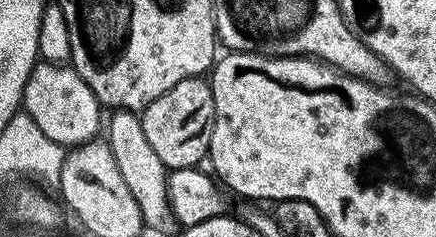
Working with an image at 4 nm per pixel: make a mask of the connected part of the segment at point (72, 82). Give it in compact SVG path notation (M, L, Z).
M35 63L28 85L24 85L21 110L36 121L37 128L45 137L65 149L91 142L104 123L103 108L92 89L88 89L86 82L74 72L73 66L61 63Z

